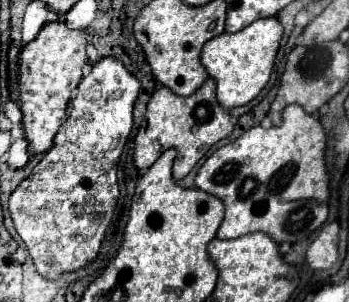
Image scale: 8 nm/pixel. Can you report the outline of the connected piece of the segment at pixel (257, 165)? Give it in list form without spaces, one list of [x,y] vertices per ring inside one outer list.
[[[288,105],[282,113],[282,125],[262,129],[252,127],[244,131],[236,141],[218,147],[200,167],[194,179],[194,187],[200,191],[206,191],[214,197],[218,197],[224,203],[224,221],[216,233],[218,239],[232,239],[230,229],[234,229],[234,215],[236,213],[248,213],[248,197],[254,195],[254,199],[270,199],[278,197],[280,201],[298,201],[298,199],[316,199],[324,203],[328,199],[328,181],[330,175],[324,165],[324,149],[326,149],[326,135],[320,125],[320,121],[314,115],[308,115],[300,105]]]

